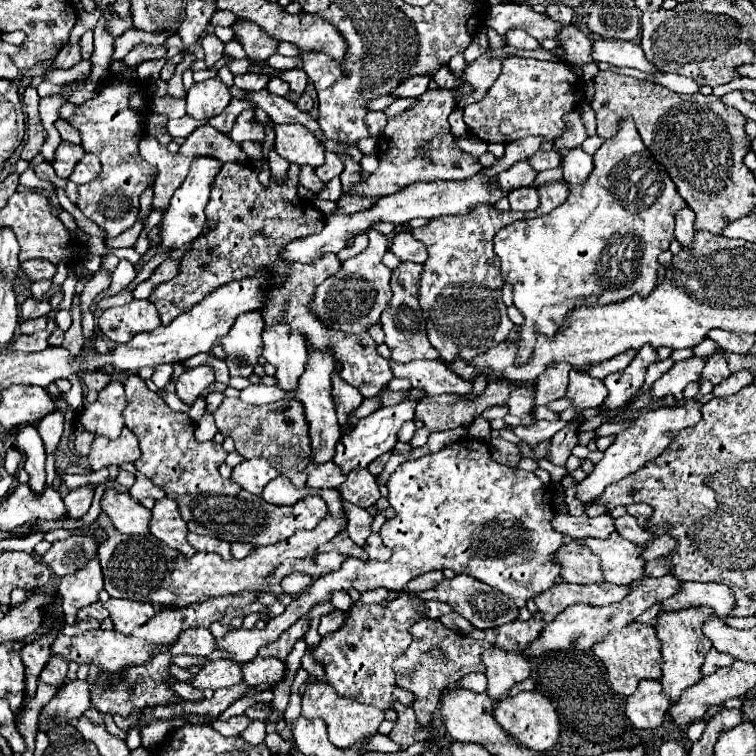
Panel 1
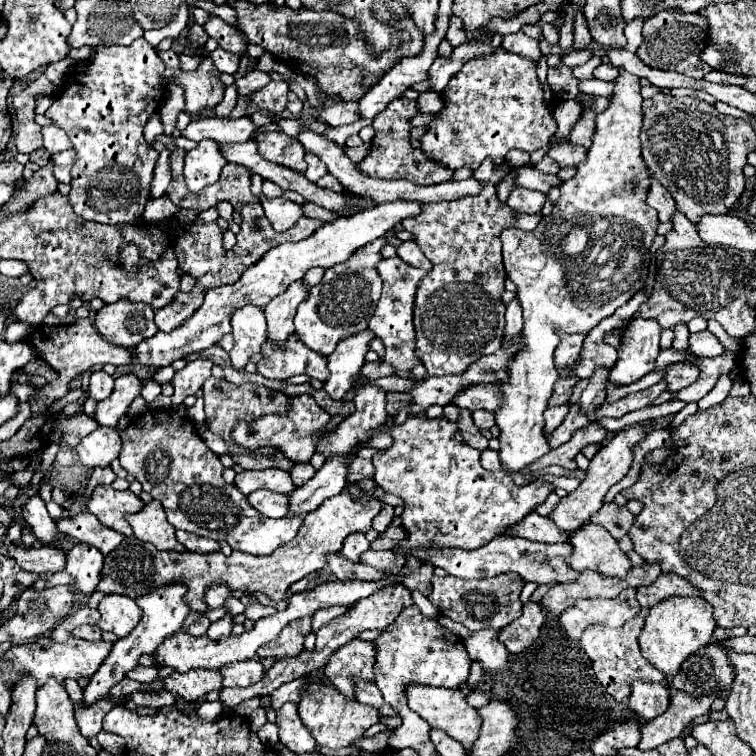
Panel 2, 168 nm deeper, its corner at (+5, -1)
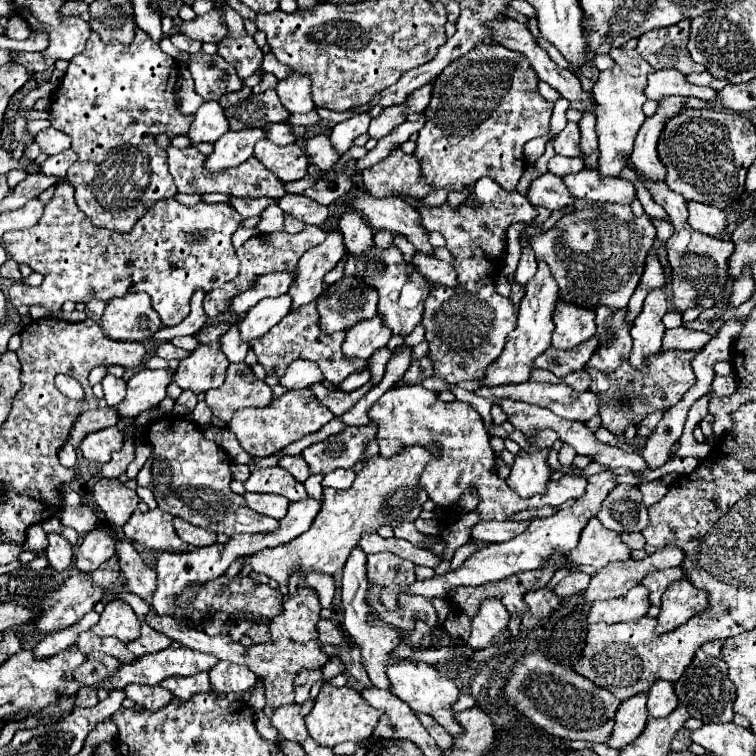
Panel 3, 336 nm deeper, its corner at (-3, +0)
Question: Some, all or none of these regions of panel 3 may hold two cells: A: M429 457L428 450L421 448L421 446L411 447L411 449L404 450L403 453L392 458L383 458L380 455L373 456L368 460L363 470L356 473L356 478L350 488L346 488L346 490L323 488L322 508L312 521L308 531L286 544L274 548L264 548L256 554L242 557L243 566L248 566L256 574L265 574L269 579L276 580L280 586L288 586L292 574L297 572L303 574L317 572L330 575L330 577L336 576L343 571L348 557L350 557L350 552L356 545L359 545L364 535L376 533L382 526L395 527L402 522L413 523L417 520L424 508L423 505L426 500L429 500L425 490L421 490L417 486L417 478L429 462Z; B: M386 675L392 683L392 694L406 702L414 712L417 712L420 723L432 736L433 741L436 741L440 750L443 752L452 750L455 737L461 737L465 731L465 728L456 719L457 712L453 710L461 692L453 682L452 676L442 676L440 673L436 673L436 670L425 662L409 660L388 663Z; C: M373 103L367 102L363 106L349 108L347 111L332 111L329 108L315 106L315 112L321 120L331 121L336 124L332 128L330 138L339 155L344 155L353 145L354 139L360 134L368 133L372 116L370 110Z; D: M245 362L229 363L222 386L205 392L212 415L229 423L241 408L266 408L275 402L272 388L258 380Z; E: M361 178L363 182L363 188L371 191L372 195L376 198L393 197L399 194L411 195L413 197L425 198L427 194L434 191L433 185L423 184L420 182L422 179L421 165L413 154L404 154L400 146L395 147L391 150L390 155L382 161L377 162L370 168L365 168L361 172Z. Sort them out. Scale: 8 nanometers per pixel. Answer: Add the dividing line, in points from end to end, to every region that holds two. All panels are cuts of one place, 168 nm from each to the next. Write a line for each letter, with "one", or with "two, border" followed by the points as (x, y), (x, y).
A: one
B: two, border (417, 713), (427, 713), (454, 737)
C: two, border (369, 111), (356, 113), (336, 124)
D: one
E: one

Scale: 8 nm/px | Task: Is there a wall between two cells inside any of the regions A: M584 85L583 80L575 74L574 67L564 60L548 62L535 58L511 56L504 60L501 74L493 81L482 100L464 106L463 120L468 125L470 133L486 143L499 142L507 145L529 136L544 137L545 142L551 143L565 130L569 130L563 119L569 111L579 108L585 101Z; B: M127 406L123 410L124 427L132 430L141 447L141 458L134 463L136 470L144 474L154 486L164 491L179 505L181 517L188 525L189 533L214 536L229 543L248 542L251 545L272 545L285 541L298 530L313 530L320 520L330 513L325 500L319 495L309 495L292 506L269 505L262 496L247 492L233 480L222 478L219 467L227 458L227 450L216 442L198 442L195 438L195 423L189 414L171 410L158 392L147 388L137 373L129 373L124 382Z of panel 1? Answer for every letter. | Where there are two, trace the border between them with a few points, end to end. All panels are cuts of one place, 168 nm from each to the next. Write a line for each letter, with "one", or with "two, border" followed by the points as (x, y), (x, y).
A: one
B: one

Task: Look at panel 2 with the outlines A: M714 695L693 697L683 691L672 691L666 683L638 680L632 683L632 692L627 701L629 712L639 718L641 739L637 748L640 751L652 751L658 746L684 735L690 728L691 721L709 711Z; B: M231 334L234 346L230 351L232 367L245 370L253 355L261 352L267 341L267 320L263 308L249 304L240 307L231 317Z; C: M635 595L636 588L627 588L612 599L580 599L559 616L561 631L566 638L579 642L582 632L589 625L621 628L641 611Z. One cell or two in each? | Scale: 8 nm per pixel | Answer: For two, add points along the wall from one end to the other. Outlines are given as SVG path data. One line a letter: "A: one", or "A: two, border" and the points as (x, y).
A: two, border (672, 691), (667, 707), (654, 718), (642, 722)
B: one
C: one

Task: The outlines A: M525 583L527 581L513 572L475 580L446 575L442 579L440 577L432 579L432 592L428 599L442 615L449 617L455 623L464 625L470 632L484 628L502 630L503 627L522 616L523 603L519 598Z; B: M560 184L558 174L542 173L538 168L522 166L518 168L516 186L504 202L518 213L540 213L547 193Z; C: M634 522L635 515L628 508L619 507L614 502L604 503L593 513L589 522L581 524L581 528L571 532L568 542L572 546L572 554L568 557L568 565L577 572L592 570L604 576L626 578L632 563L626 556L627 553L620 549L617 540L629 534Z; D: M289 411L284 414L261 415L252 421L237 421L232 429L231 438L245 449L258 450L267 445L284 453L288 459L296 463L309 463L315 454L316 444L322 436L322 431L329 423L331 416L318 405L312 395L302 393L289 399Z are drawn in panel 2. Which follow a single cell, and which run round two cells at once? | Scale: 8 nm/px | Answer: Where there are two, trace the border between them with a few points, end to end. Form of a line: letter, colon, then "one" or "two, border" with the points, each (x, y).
A: one
B: two, border (516, 186), (532, 188), (546, 194)
C: two, border (589, 522), (591, 521), (603, 526), (616, 540)
D: one

